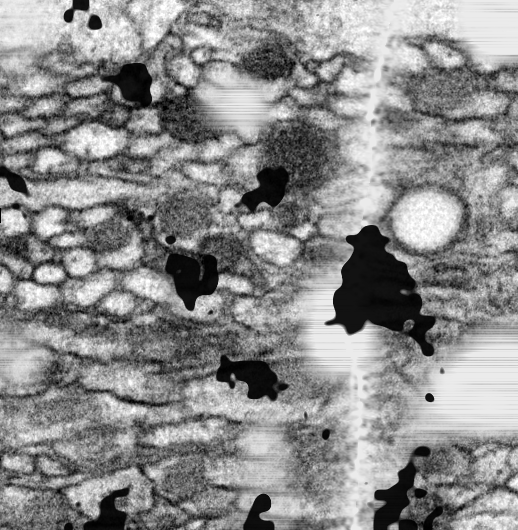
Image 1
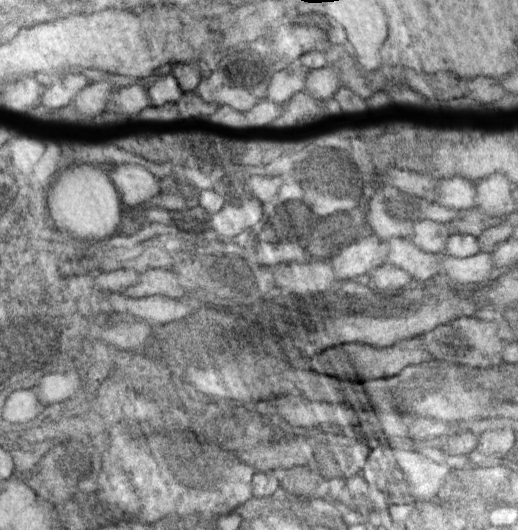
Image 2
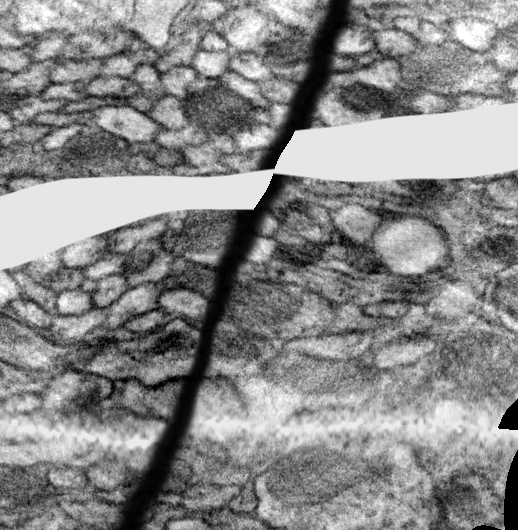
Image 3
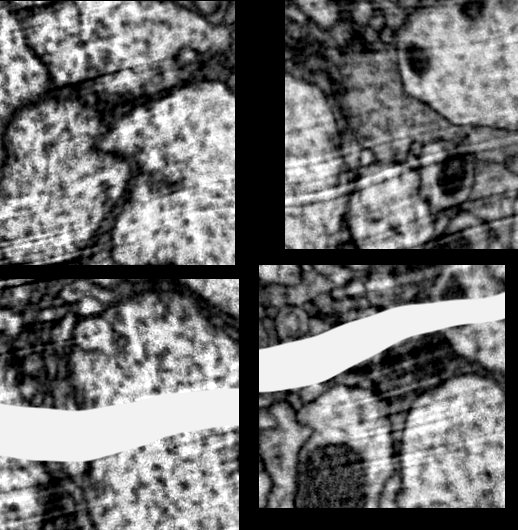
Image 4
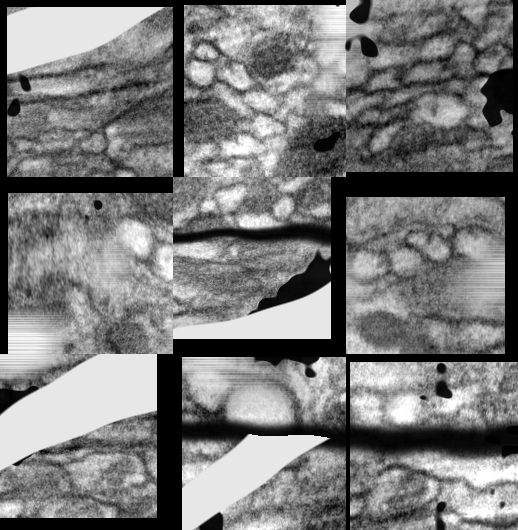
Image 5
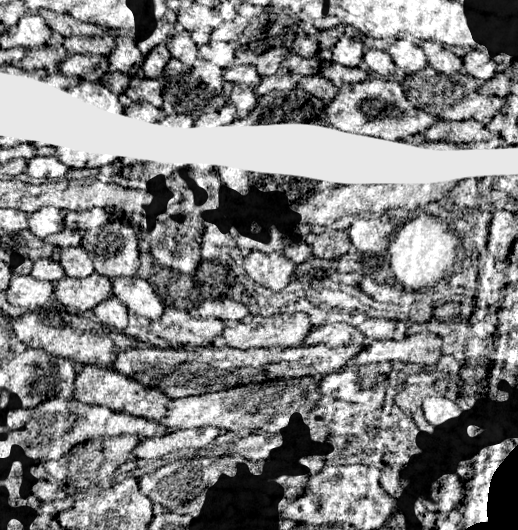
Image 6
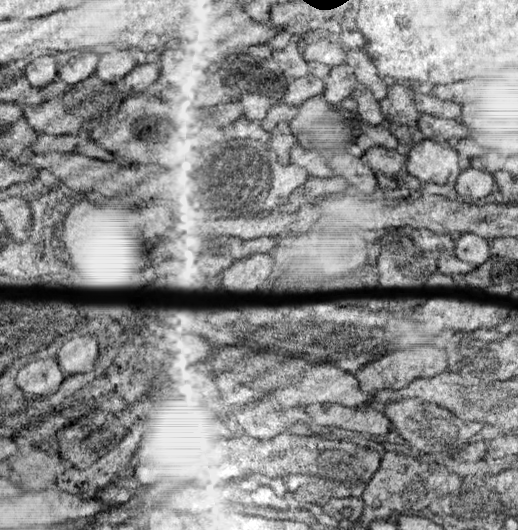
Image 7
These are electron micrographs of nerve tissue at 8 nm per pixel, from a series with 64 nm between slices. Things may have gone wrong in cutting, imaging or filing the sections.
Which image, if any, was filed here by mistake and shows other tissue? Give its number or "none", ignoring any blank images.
4

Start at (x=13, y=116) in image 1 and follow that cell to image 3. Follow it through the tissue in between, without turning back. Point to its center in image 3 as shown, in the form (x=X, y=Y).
(x=24, y=114)

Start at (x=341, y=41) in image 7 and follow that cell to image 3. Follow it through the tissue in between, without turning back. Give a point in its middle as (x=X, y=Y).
(x=246, y=29)

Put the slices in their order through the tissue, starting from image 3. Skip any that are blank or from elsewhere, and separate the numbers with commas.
3, 5, 2, 1, 6, 7

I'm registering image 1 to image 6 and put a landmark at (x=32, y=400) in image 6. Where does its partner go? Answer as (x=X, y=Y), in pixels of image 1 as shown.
(x=33, y=388)

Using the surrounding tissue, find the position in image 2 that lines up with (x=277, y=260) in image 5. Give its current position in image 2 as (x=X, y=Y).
(x=217, y=295)

